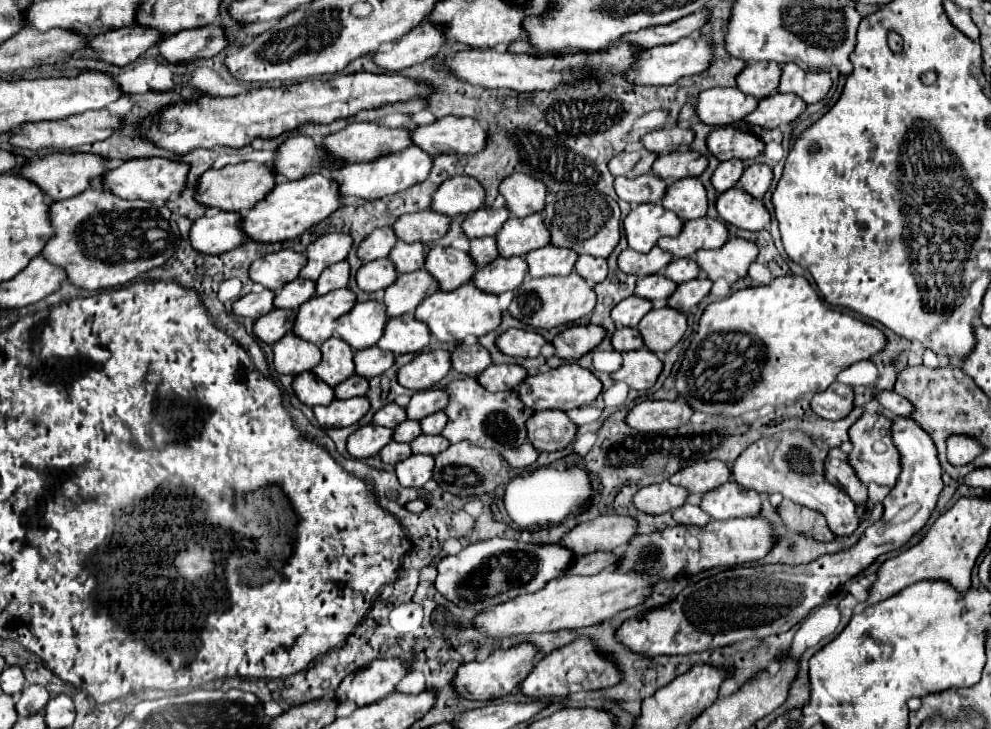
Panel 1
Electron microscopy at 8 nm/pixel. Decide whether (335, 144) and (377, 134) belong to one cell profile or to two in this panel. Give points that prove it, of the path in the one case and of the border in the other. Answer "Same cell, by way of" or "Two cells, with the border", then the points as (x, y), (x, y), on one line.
Same cell, by way of (336, 148)

